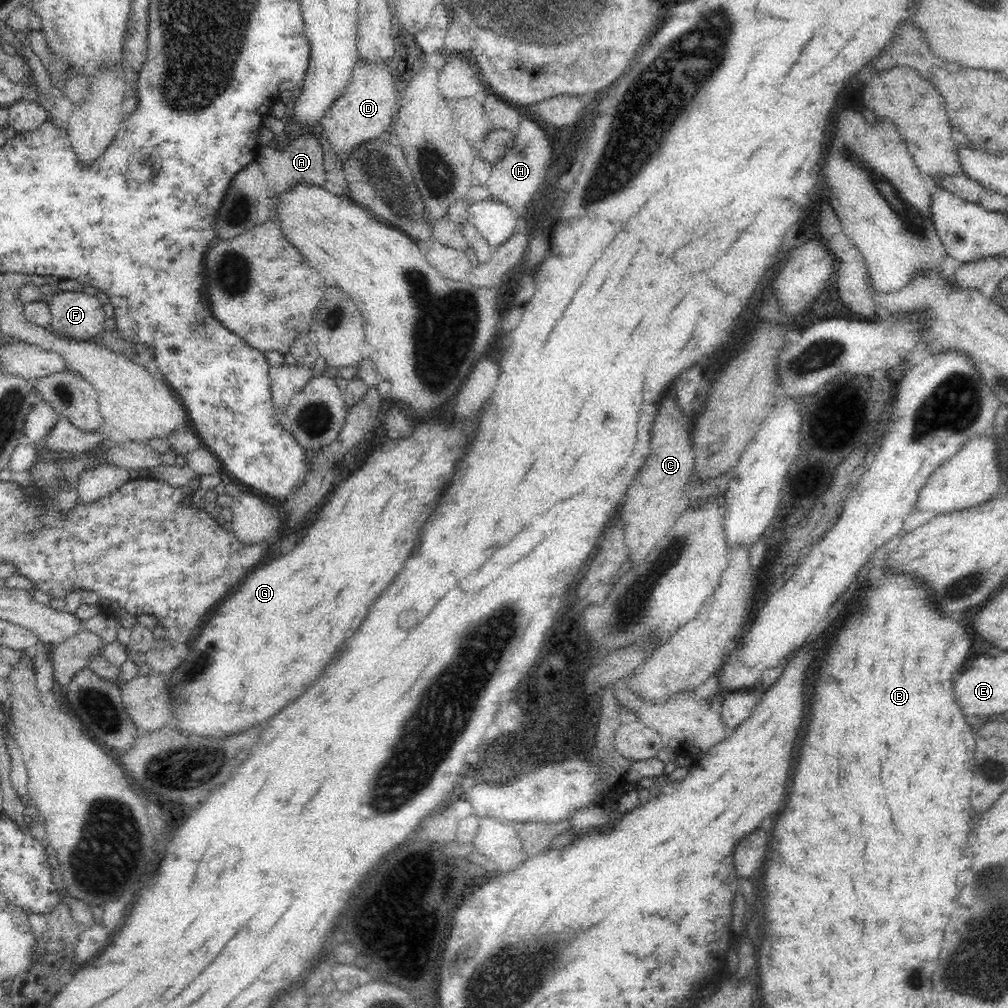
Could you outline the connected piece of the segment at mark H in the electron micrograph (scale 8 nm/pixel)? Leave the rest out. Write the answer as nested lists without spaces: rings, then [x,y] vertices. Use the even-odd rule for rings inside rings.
[[[522,113],[519,130],[513,134],[513,141],[507,153],[492,167],[487,189],[489,199],[506,203],[510,208],[524,208],[534,196],[540,196],[547,166],[551,158],[550,138],[534,117]]]

